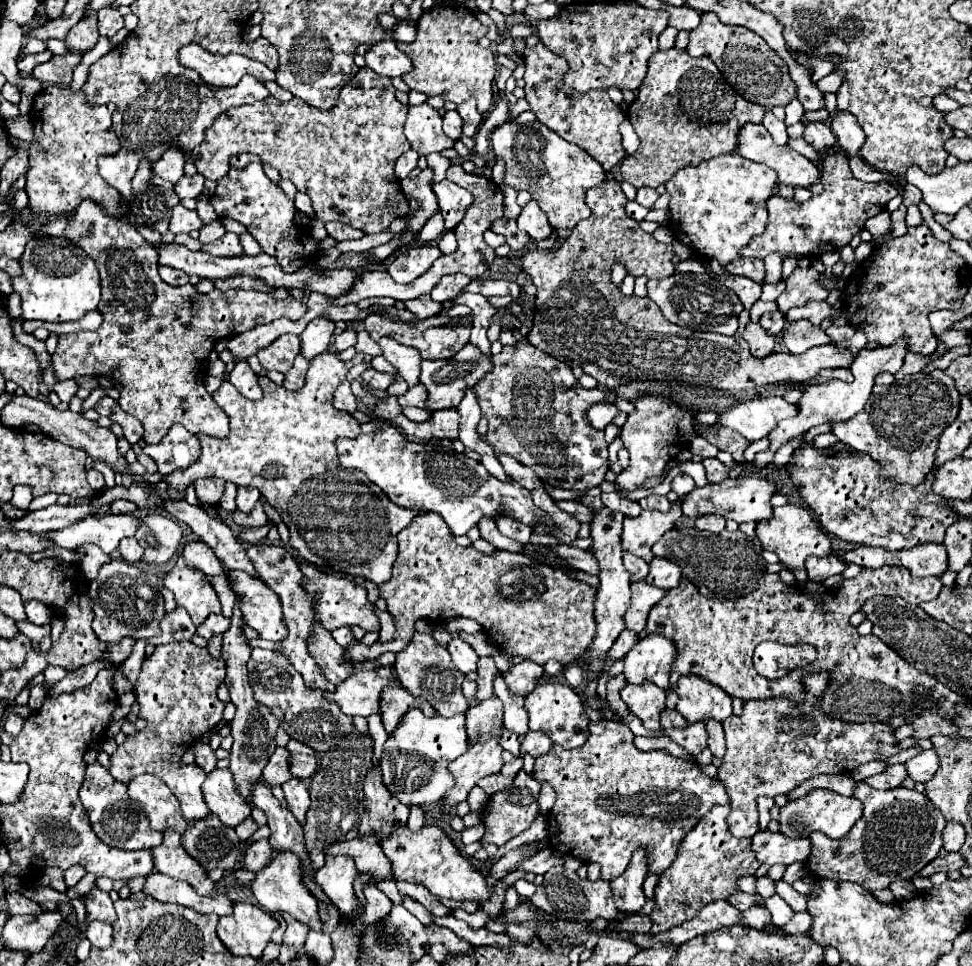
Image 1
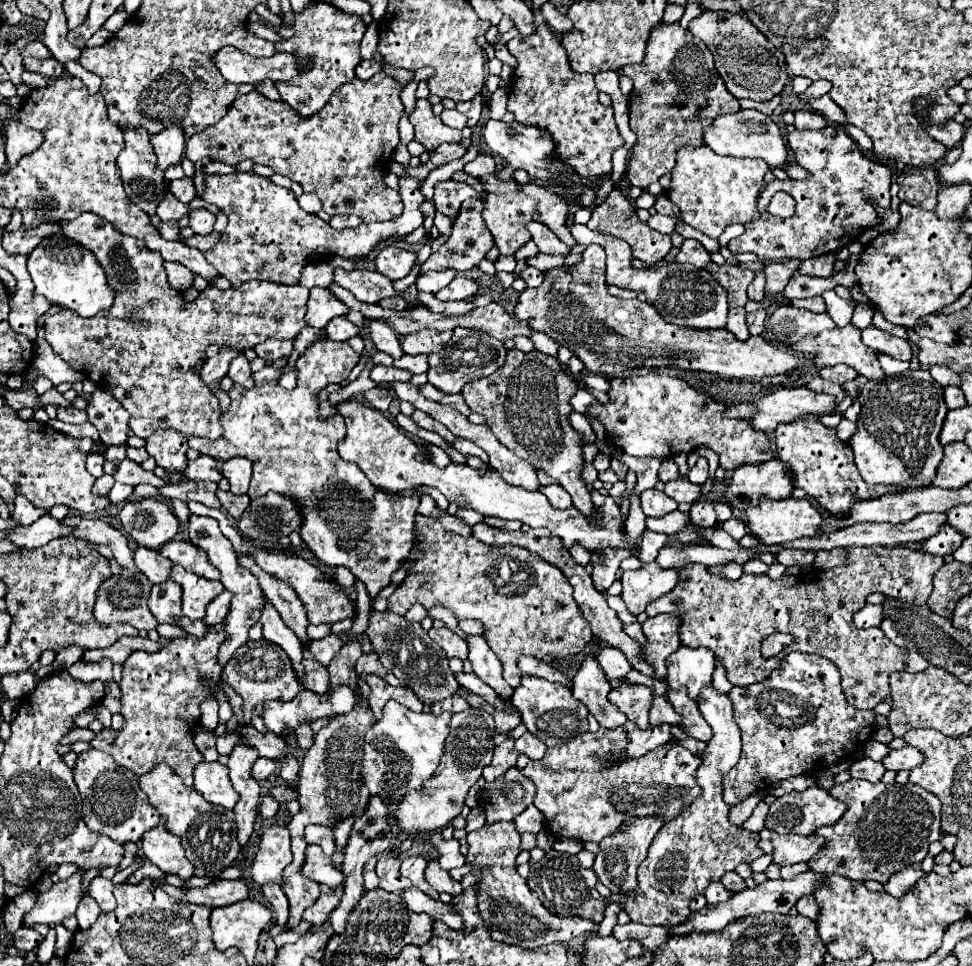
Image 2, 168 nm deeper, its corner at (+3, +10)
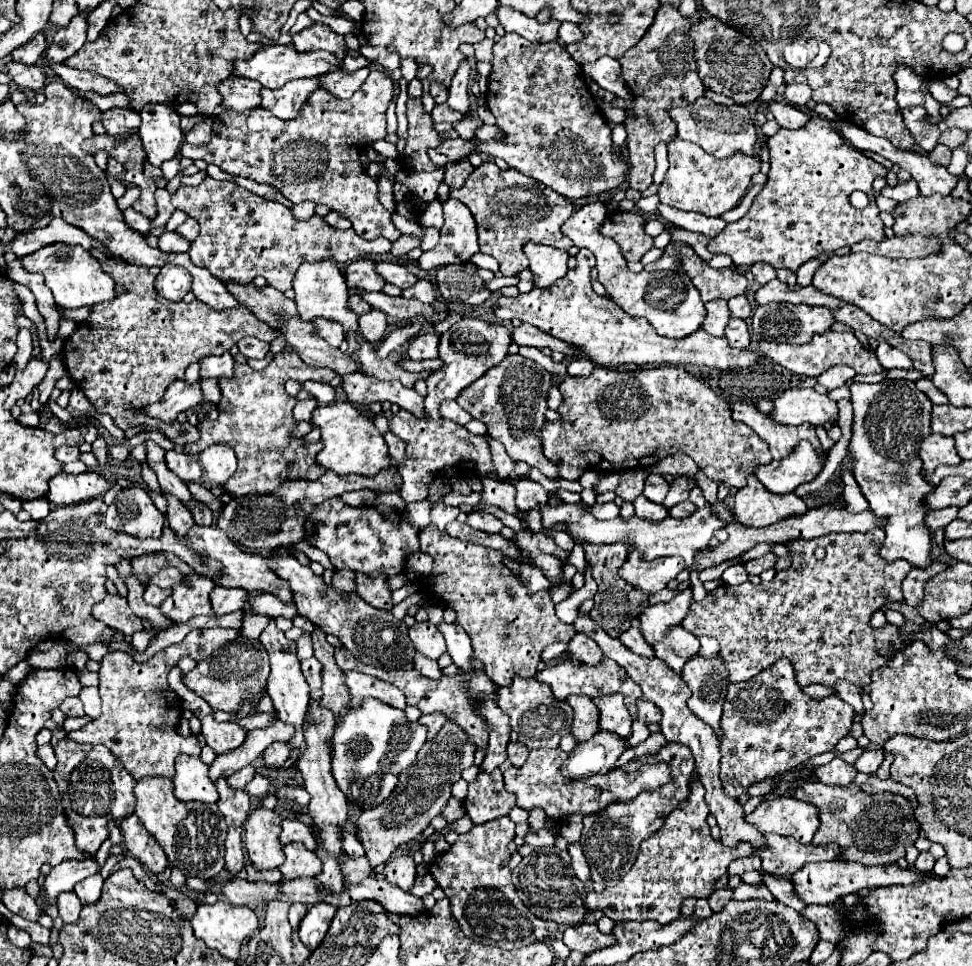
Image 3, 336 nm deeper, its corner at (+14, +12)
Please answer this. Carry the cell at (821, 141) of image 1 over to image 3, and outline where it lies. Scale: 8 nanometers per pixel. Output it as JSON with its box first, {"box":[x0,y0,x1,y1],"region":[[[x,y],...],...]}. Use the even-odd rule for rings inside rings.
{"box":[769,103,809,129],"region":[[[771,103],[769,111],[773,113],[775,121],[785,129],[797,129],[803,127],[809,121],[809,115],[803,109],[797,109],[789,103]]]}

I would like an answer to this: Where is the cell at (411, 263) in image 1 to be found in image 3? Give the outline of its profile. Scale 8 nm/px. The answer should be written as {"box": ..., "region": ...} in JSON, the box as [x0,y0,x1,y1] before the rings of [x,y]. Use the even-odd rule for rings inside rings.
{"box":[345,259,387,291],"region":[[[357,259],[349,267],[345,267],[349,289],[361,287],[365,291],[381,291],[387,281],[381,279],[381,275],[377,275],[375,265],[377,265],[375,259]]]}

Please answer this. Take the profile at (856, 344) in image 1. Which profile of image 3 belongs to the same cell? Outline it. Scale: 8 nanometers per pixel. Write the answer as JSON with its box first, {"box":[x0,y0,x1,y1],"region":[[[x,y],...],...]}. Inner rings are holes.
{"box":[761,331,883,377],"region":[[[827,331],[825,335],[813,335],[813,339],[805,345],[791,345],[791,343],[769,343],[769,341],[761,341],[761,353],[769,359],[773,359],[775,363],[787,367],[793,373],[799,375],[807,375],[807,377],[819,377],[825,369],[833,367],[833,365],[849,365],[853,367],[857,373],[861,375],[869,375],[869,373],[881,373],[883,367],[879,363],[879,359],[875,357],[875,353],[871,353],[869,349],[865,349],[859,339],[853,333],[837,333],[837,331]]]}

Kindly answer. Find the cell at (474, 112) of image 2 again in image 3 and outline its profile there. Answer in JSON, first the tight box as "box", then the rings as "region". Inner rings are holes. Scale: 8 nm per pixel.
{"box":[447,63,471,115],"region":[[[461,63],[457,75],[451,81],[449,99],[447,99],[447,105],[453,107],[455,111],[461,111],[463,115],[469,111],[469,73],[471,73],[469,65]]]}

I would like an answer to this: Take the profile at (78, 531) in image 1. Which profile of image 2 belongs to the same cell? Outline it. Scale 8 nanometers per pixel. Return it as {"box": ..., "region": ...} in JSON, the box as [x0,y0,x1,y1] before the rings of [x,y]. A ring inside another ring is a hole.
{"box":[6,515,72,549],"region":[[[42,515],[36,523],[28,525],[28,527],[14,527],[6,533],[6,539],[12,541],[16,547],[20,549],[38,549],[42,545],[46,545],[48,541],[52,539],[58,539],[58,537],[68,537],[72,529],[60,525],[58,519],[50,517],[50,515]]]}

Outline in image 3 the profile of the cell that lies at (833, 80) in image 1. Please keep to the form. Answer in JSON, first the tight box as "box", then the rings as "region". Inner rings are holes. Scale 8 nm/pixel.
{"box":[785,85,813,109],"region":[[[787,85],[785,89],[785,99],[791,105],[801,109],[805,109],[811,103],[811,95],[813,95],[813,89],[809,85]]]}

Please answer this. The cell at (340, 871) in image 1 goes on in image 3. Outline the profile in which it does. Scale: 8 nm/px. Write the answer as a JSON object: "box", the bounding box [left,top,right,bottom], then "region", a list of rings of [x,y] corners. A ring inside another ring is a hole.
{"box":[279,843,321,879],"region":[[[289,843],[283,847],[285,851],[285,863],[279,867],[285,879],[297,879],[297,877],[315,877],[321,873],[321,861],[319,857],[309,851],[303,843]]]}

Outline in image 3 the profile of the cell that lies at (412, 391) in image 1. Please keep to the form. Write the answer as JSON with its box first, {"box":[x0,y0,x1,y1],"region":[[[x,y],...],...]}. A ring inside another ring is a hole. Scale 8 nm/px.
{"box":[439,399,473,425],"region":[[[445,399],[445,403],[441,403],[439,411],[441,411],[441,417],[451,419],[451,421],[455,421],[455,423],[459,423],[459,425],[465,425],[467,421],[473,419],[473,417],[471,417],[467,411],[463,411],[453,399]]]}

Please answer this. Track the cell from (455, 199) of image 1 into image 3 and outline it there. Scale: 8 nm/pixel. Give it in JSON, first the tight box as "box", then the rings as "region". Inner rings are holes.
{"box":[449,161,575,275],"region":[[[485,161],[467,177],[463,187],[450,191],[449,197],[459,199],[469,207],[477,223],[481,253],[493,255],[499,261],[499,271],[503,275],[515,275],[527,267],[527,257],[523,253],[523,245],[527,241],[553,245],[565,251],[573,245],[573,241],[561,233],[561,225],[575,211],[573,203],[555,193],[551,187],[521,175],[519,171],[501,171],[493,161]]]}

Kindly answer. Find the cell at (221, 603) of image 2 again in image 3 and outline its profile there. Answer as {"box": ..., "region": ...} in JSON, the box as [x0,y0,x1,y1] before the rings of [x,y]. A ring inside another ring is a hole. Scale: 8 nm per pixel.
{"box":[211,587,245,615],"region":[[[215,587],[211,591],[211,605],[215,615],[225,615],[239,611],[245,603],[245,589],[229,589],[229,587]]]}

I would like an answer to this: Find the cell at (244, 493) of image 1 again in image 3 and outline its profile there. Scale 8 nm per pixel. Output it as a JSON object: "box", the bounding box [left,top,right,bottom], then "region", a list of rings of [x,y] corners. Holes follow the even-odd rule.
{"box":[201,445,237,485],"region":[[[213,445],[201,453],[201,465],[209,481],[217,485],[225,485],[229,477],[237,471],[237,457],[233,455],[231,447]]]}

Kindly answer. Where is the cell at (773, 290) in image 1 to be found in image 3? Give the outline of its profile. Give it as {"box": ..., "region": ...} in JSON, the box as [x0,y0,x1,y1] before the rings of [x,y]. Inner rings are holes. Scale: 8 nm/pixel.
{"box":[751,263,775,285],"region":[[[755,263],[755,265],[751,265],[751,273],[755,275],[755,281],[759,285],[765,285],[771,279],[775,279],[775,269],[769,267],[767,263]]]}

